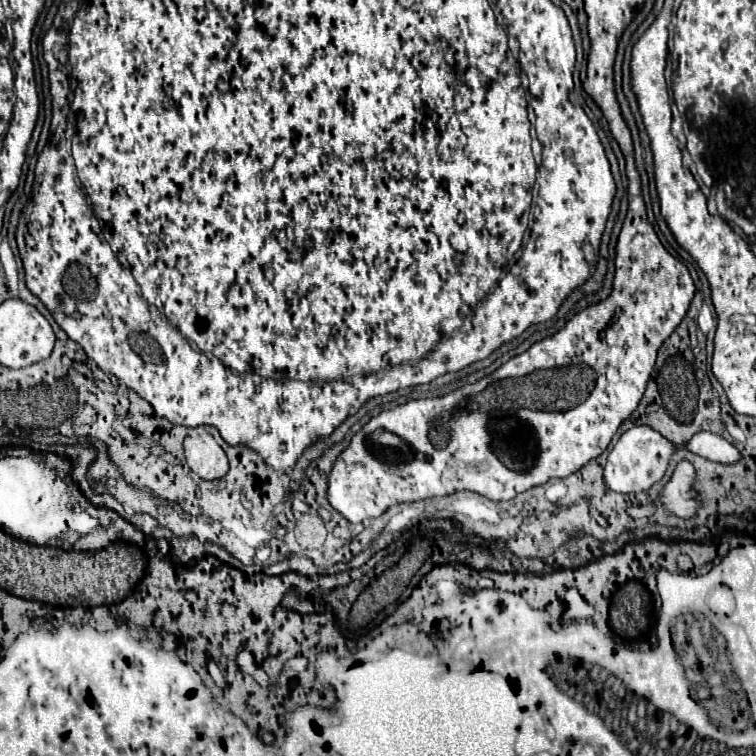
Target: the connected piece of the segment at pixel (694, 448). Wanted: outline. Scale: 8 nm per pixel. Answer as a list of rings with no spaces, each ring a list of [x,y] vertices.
[[[711,432],[695,434],[691,438],[691,442],[687,444],[687,448],[693,454],[703,456],[717,464],[737,464],[741,460],[741,452],[731,442],[727,442],[719,434],[711,434]]]

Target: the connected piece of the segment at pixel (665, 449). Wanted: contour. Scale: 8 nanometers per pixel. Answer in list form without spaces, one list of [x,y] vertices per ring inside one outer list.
[[[635,426],[631,430],[627,430],[619,442],[615,444],[615,448],[609,452],[607,464],[605,464],[605,484],[613,490],[613,492],[641,492],[641,490],[649,490],[655,482],[659,482],[663,478],[663,470],[669,464],[669,456],[673,452],[673,446],[655,430],[647,428],[647,426]]]

